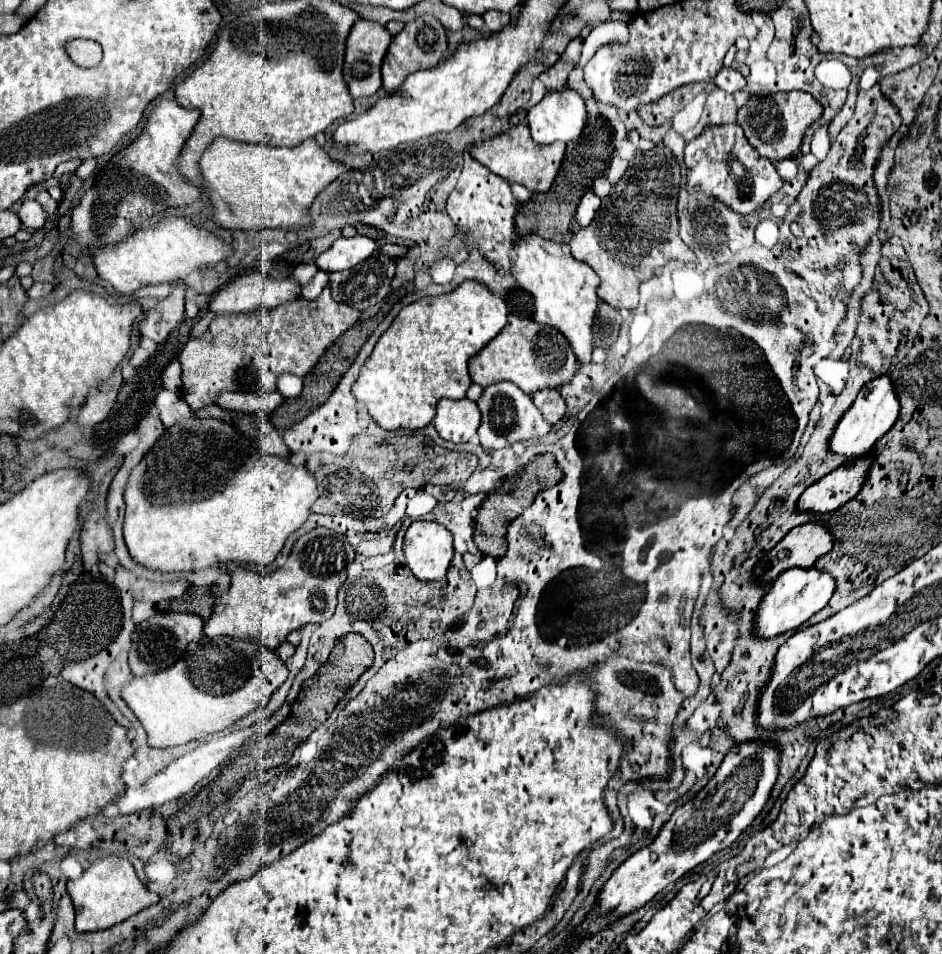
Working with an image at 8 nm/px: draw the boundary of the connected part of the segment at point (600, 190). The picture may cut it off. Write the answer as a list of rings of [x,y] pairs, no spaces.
[[[601,176],[601,178],[597,178],[595,182],[593,182],[593,192],[597,194],[597,196],[601,196],[605,198],[609,192],[613,192],[613,185],[609,184],[609,180],[605,178],[605,176]]]

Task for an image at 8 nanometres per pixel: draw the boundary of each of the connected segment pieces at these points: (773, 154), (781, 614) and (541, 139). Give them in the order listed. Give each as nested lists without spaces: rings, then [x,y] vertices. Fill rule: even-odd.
[[[791,90],[791,92],[777,92],[777,94],[767,94],[767,92],[755,92],[749,96],[749,104],[739,110],[737,124],[743,128],[745,138],[749,144],[769,158],[771,162],[777,162],[781,158],[791,158],[799,148],[805,130],[815,122],[823,112],[823,106],[803,90]]]
[[[815,568],[787,570],[787,574],[781,574],[763,594],[753,616],[753,630],[751,630],[753,636],[759,640],[767,640],[803,626],[813,614],[817,614],[827,606],[833,590],[835,590],[835,580],[827,572],[819,572]]]
[[[577,90],[547,92],[541,102],[527,110],[531,138],[537,144],[577,140],[585,126],[585,100]]]

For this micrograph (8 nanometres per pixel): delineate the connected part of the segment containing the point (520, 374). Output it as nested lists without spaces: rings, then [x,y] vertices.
[[[509,314],[509,322],[501,330],[501,334],[497,334],[495,340],[491,340],[469,360],[469,376],[475,384],[485,388],[491,382],[509,380],[527,394],[533,394],[539,388],[559,388],[573,378],[575,370],[575,352],[569,340],[557,328],[515,314]]]

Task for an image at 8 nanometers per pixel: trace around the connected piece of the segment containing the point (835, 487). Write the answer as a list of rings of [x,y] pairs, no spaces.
[[[859,458],[859,462],[847,462],[845,466],[823,476],[801,494],[797,510],[825,514],[843,506],[861,490],[869,464],[869,458]]]

